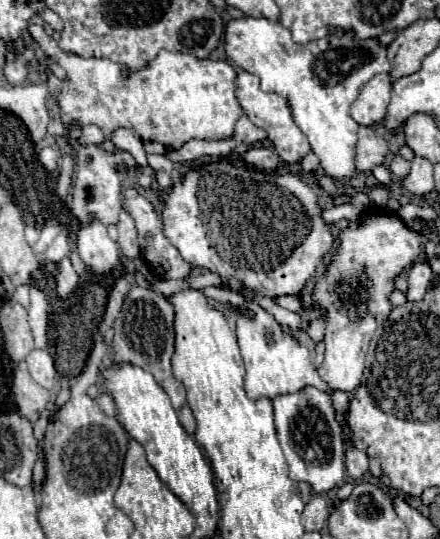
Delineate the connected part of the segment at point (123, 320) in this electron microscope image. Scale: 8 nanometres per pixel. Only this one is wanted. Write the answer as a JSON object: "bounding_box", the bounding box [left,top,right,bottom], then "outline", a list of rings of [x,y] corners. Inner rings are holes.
{"bounding_box":[113,287,185,411],"outline":[[[133,287],[123,303],[123,311],[117,315],[113,323],[113,363],[133,363],[145,371],[149,371],[155,381],[165,389],[173,407],[179,411],[185,401],[185,387],[171,373],[171,355],[175,343],[173,331],[173,305],[151,287]]]}

